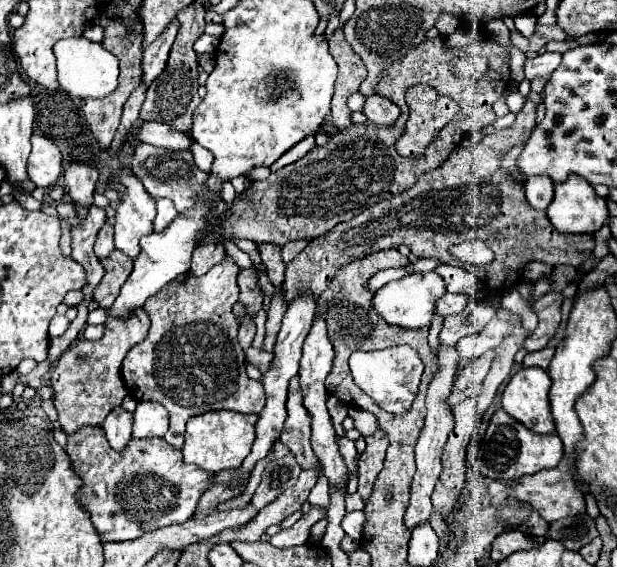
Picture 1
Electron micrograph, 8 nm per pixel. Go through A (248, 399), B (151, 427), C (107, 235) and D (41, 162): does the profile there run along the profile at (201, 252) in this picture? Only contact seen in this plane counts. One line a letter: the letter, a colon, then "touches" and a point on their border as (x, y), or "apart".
A: touches (208, 270)
B: apart
C: apart
D: apart

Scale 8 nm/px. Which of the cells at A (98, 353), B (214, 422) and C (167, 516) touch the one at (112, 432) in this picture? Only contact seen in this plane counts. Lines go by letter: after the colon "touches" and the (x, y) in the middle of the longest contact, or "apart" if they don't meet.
A: touches (109, 413)
B: apart
C: touches (109, 443)

